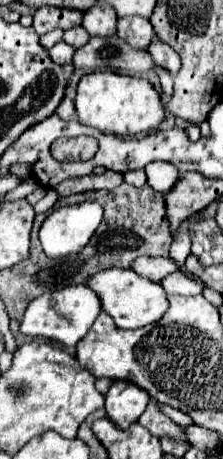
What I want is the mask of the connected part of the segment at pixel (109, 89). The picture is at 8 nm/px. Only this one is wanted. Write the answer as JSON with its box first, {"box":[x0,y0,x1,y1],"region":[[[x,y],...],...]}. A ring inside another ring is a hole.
{"box":[74,70,166,136],"region":[[[110,70],[86,74],[78,84],[78,94],[74,104],[80,124],[98,128],[104,134],[114,134],[114,136],[146,134],[150,130],[156,130],[166,118],[166,108],[162,104],[162,98],[146,78],[122,76]]]}

